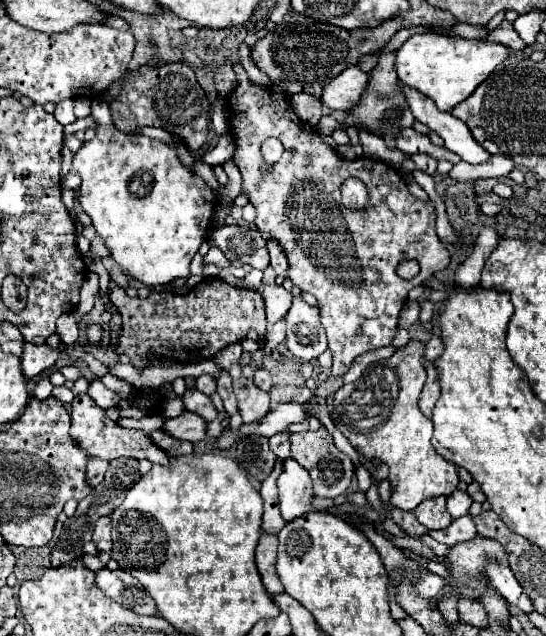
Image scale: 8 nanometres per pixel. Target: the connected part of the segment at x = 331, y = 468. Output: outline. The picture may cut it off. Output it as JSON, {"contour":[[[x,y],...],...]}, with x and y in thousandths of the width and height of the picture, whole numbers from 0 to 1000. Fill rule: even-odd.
{"contour":[[[595,671],[581,675],[581,678],[537,681],[533,684],[533,719],[540,725],[548,725],[548,731],[555,731],[566,741],[566,747],[573,750],[573,766],[577,766],[581,781],[614,785],[617,778],[628,778],[636,772],[643,750],[647,750],[643,722],[614,703],[610,687]]]}

